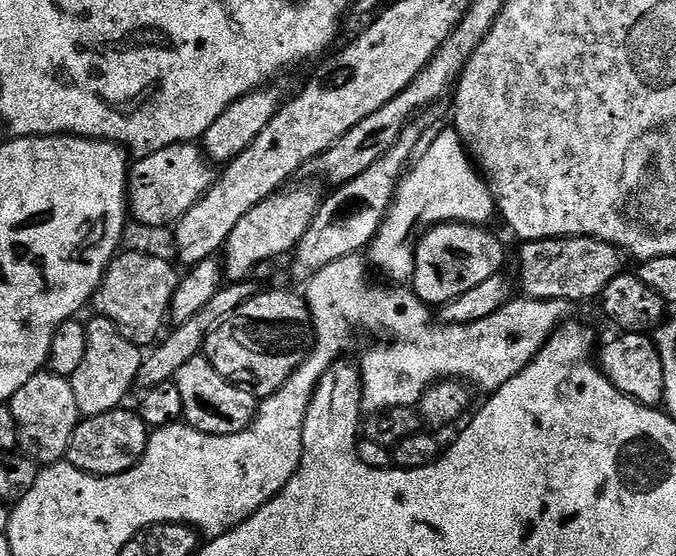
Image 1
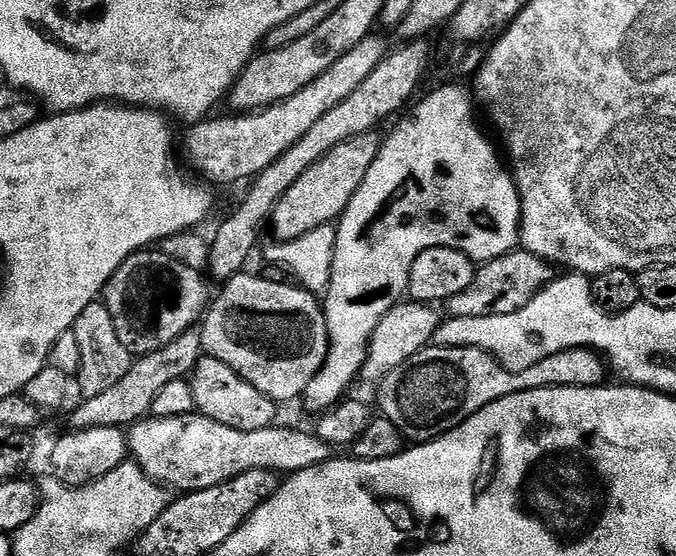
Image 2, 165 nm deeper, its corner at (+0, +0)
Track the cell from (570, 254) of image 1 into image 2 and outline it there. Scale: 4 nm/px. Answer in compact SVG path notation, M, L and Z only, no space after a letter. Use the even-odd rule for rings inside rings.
M513 250L493 260L483 261L477 267L474 278L462 294L446 301L446 312L449 317L482 318L498 314L514 314L522 310L534 297L554 279L553 265L523 250Z

